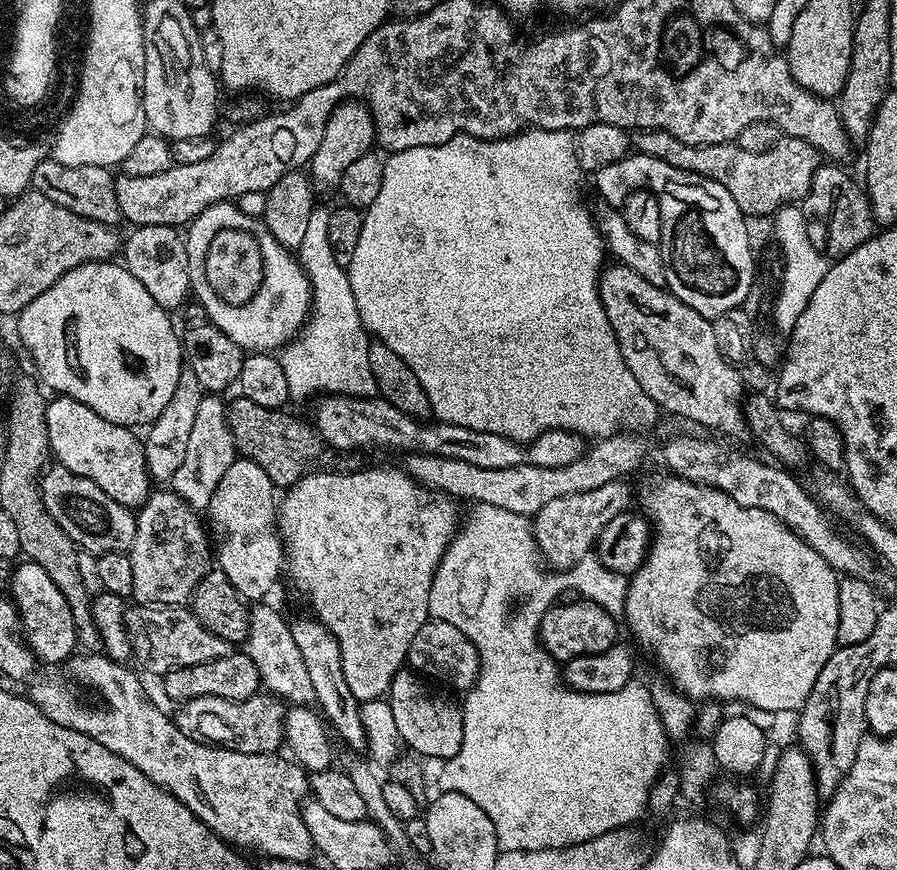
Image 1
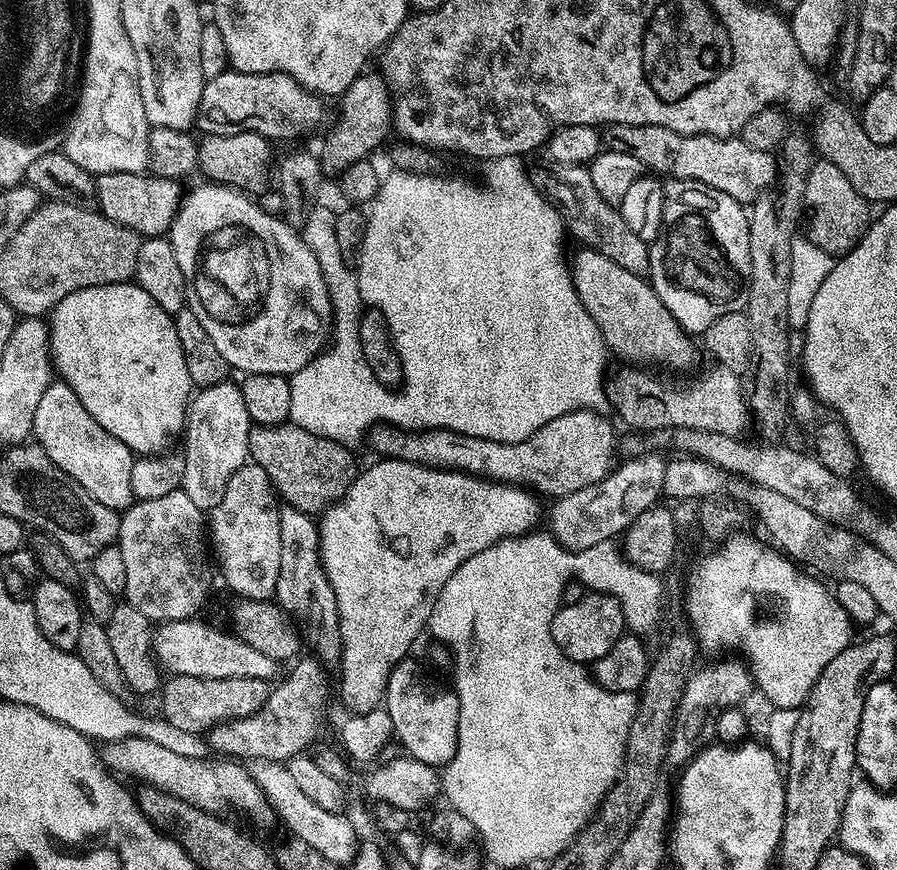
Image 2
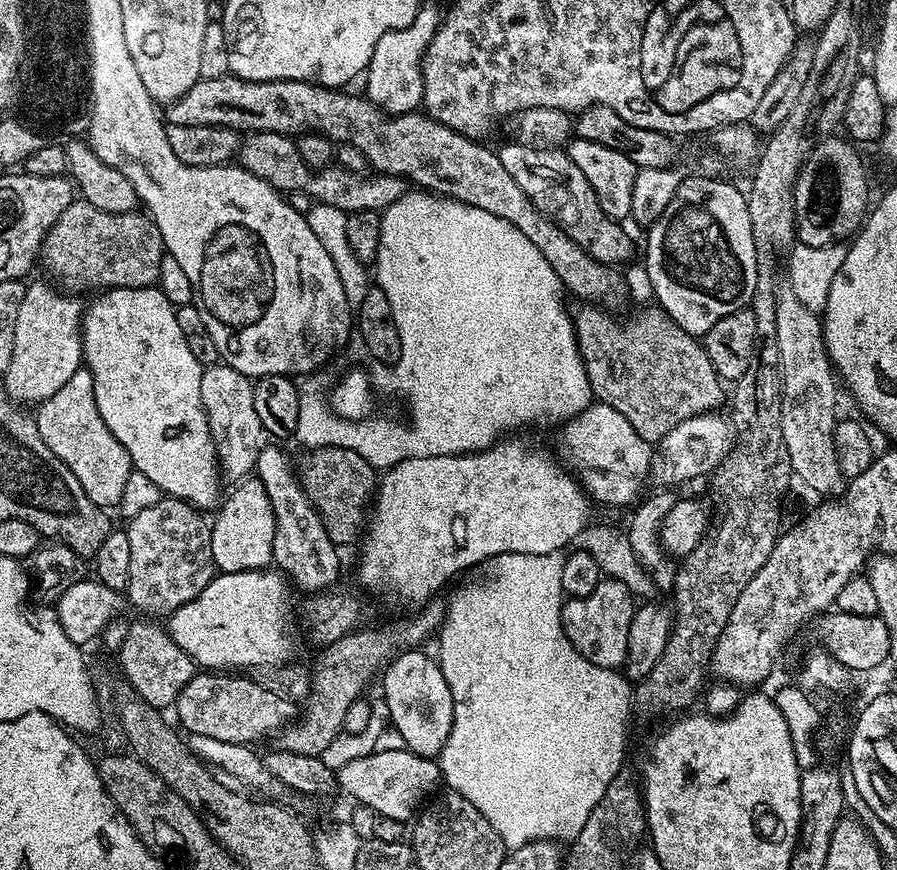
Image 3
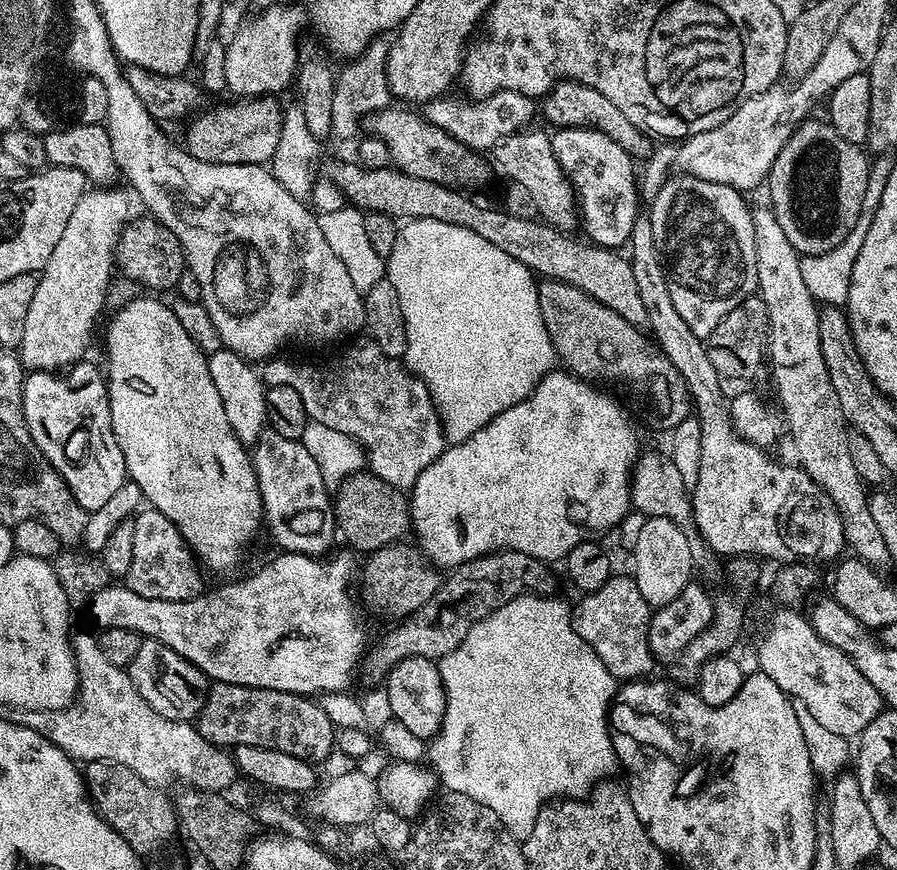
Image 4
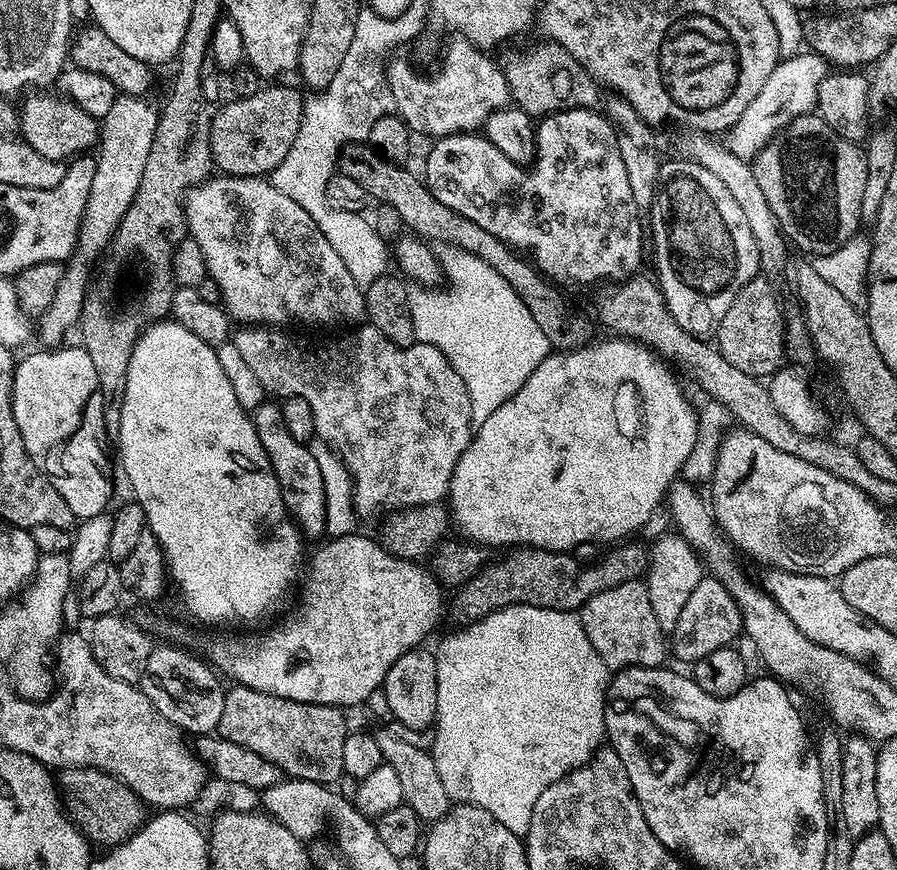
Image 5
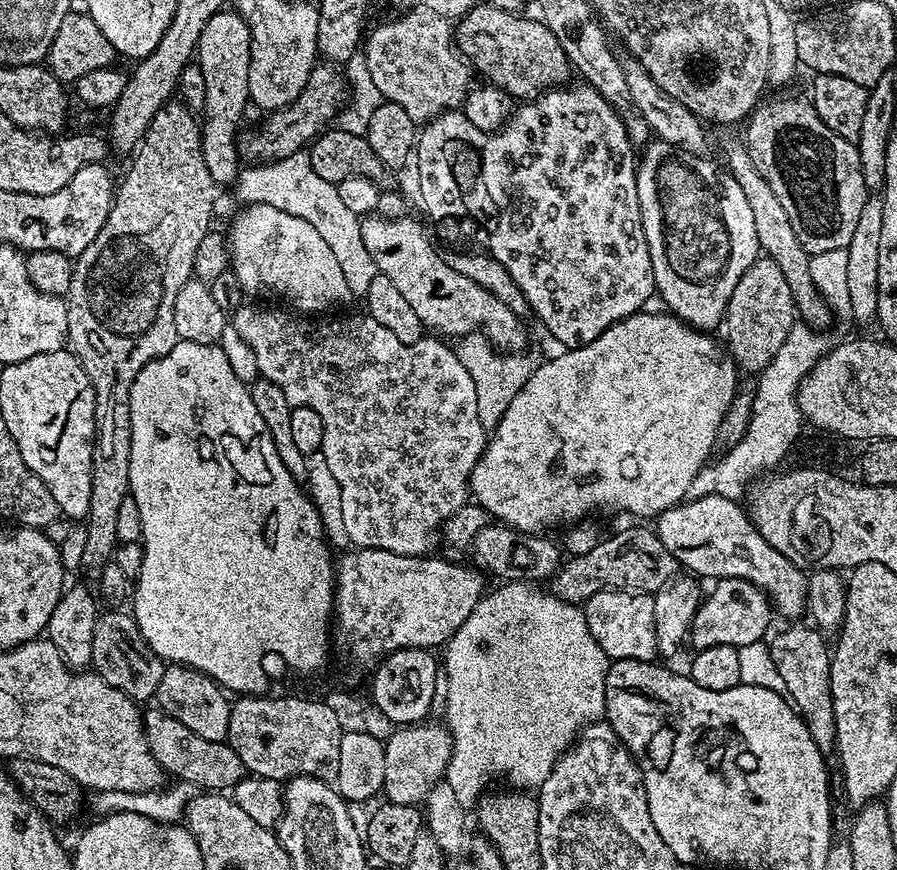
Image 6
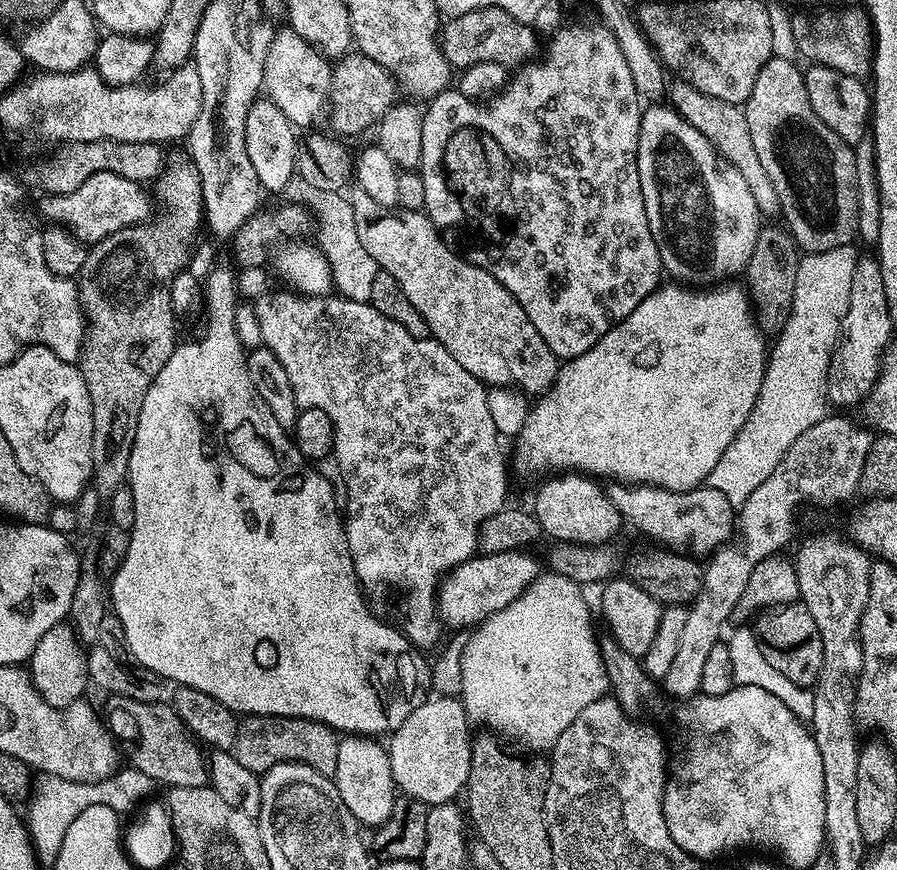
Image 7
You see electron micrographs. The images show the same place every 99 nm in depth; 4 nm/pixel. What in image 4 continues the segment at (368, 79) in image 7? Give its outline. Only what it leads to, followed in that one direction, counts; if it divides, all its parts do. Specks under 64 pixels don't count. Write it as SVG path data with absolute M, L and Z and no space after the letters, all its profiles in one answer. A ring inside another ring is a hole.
M272 94L240 98L234 102L237 104L220 104L209 112L201 111L191 121L193 124L182 139L183 147L198 158L198 162L214 162L222 166L267 165L274 150L278 150L278 138L284 125L284 108L276 100L279 99Z

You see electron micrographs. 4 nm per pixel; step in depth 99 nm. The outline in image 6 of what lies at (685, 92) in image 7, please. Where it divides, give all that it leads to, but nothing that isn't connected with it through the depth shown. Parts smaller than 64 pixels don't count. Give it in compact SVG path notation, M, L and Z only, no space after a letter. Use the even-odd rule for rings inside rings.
M732 144L725 150L724 156L728 159L726 170L734 178L734 182L738 182L742 194L746 194L746 202L754 217L754 230L758 233L761 253L781 268L790 285L799 319L804 319L812 328L824 328L834 320L834 313L832 307L824 301L824 295L820 293L818 286L814 286L814 278L810 278L810 253L804 249L802 242L798 242L798 234L794 234L794 226L790 226L790 217L787 216L778 194L774 194L770 182L766 182L758 166L754 166L751 151L741 144Z

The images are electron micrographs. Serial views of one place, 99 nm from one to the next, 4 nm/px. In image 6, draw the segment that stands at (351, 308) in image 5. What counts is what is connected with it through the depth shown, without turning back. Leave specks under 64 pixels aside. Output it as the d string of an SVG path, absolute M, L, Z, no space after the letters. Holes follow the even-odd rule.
M250 204L239 210L241 212L233 218L232 225L226 231L226 239L230 269L245 293L257 292L260 296L289 300L293 304L291 307L300 314L324 314L339 309L336 308L339 304L353 303L354 297L350 286L346 286L342 266L338 266L330 245L322 239L318 230L314 230L314 226L310 226L310 222L306 222L306 218L286 214L286 210L278 210L269 204Z

